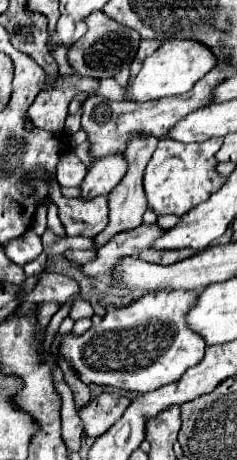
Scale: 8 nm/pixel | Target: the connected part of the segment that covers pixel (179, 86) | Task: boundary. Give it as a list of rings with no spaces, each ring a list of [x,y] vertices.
[[[167,39],[153,55],[149,55],[143,61],[143,67],[137,73],[137,77],[125,85],[127,101],[143,103],[143,101],[161,99],[167,95],[183,95],[205,73],[209,73],[211,67],[215,67],[215,55],[211,53],[209,47],[205,47],[197,41],[191,41],[191,39]]]

